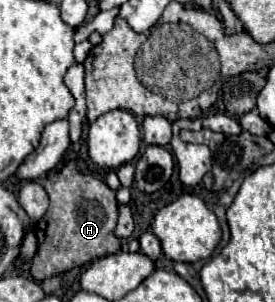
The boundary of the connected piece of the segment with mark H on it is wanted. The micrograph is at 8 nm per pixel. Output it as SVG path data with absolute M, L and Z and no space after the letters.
M69 161L63 165L63 169L59 169L53 179L51 175L43 179L43 189L49 195L49 209L47 213L41 217L41 221L37 223L37 241L39 241L39 249L35 253L35 257L31 259L31 275L37 281L49 279L53 275L61 275L73 267L81 267L93 259L105 257L105 255L113 255L121 249L121 239L115 235L115 223L117 223L117 199L115 199L115 191L111 187L107 187L103 181L95 179L93 175L83 175L77 169L77 161Z

